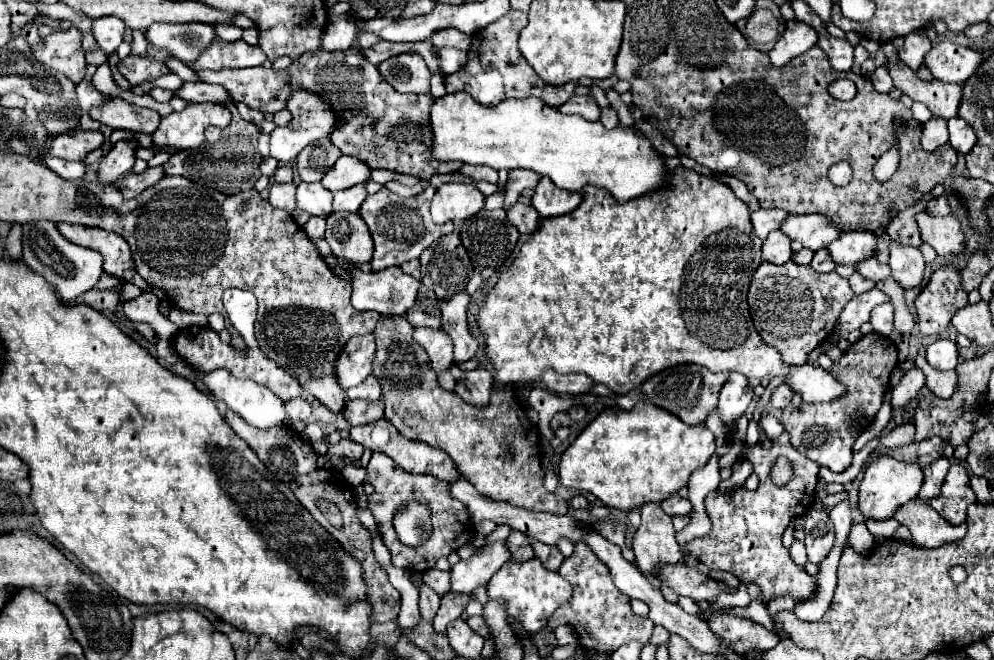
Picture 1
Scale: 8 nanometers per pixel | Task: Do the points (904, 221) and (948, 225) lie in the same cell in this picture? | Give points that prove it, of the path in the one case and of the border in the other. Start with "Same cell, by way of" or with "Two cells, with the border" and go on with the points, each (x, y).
Two cells, with the border (922, 243), (921, 233), (919, 227), (917, 226), (917, 223), (915, 222), (915, 216), (919, 212), (925, 211)

